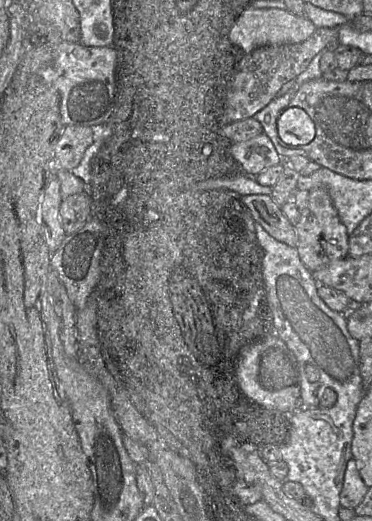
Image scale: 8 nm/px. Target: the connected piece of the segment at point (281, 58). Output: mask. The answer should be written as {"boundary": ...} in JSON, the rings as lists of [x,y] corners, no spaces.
{"boundary":[[[317,28],[304,42],[265,45],[246,53],[227,95],[225,123],[253,117],[276,97],[284,84],[304,72],[316,55],[325,49],[334,52],[335,46],[339,45],[338,36],[338,28]]]}

